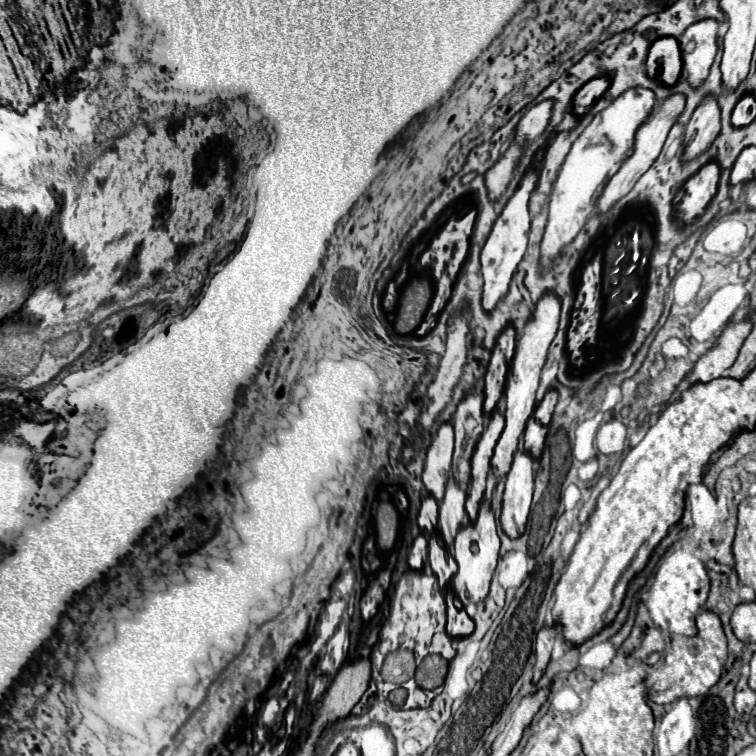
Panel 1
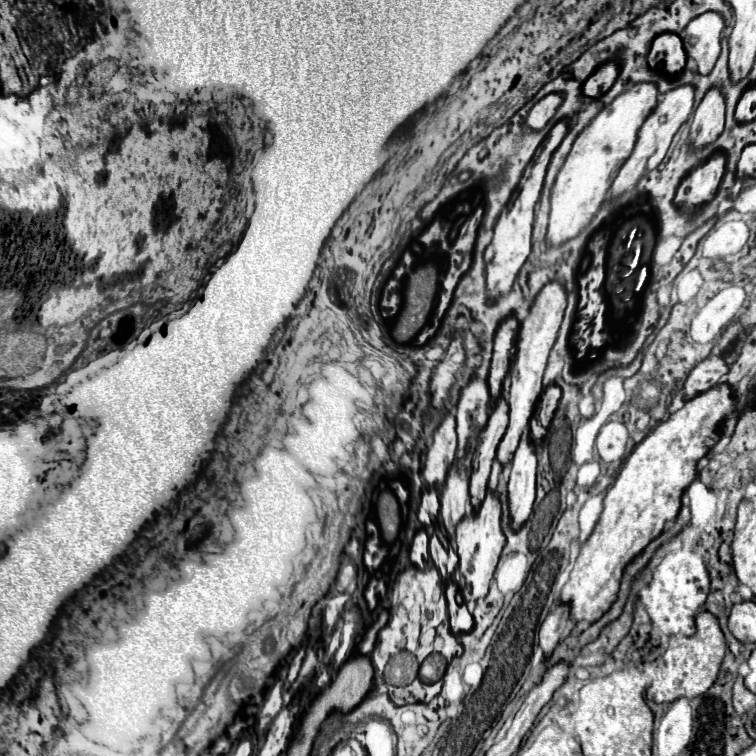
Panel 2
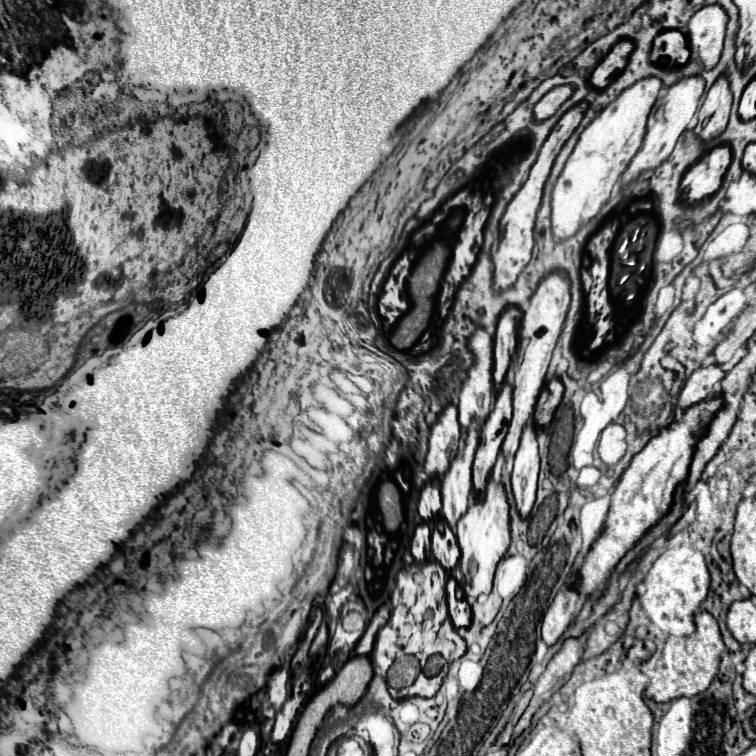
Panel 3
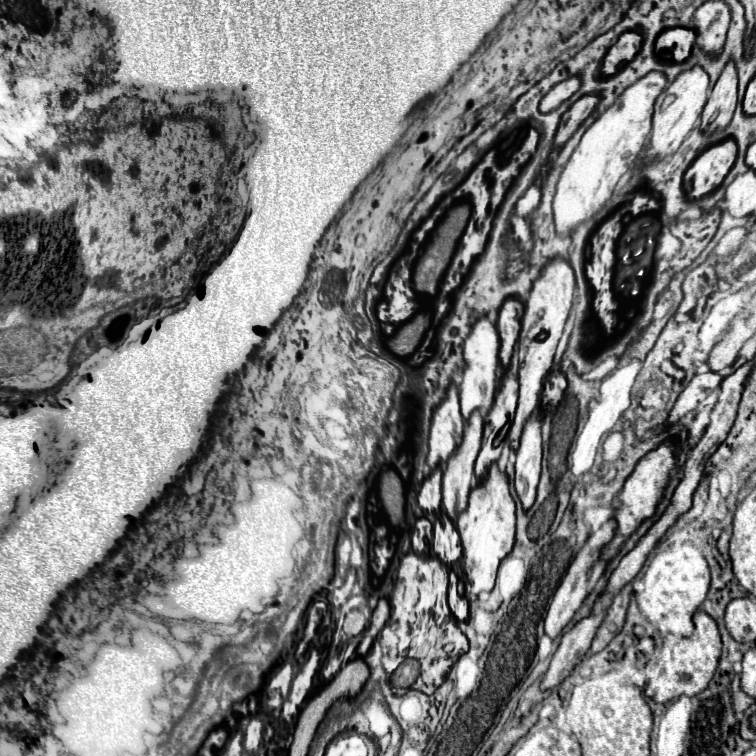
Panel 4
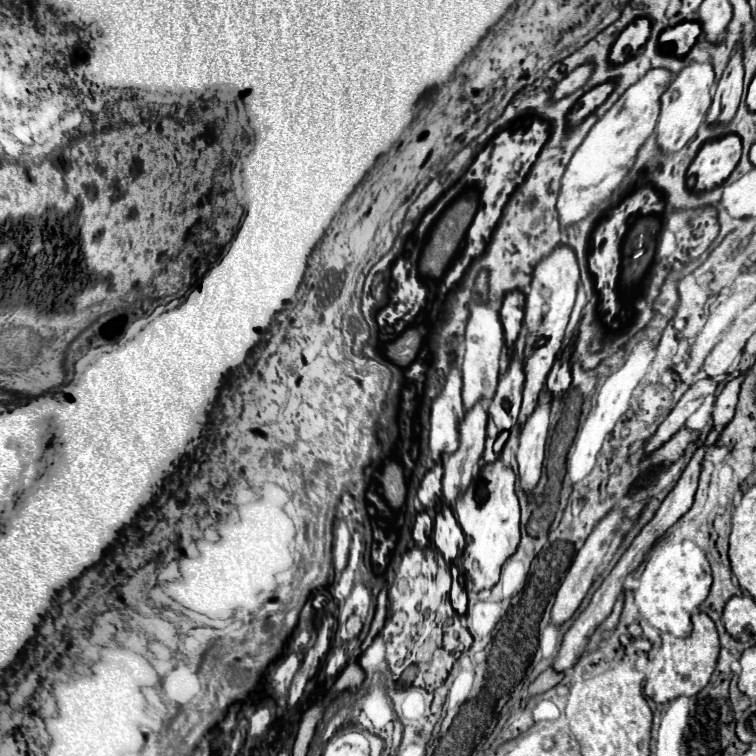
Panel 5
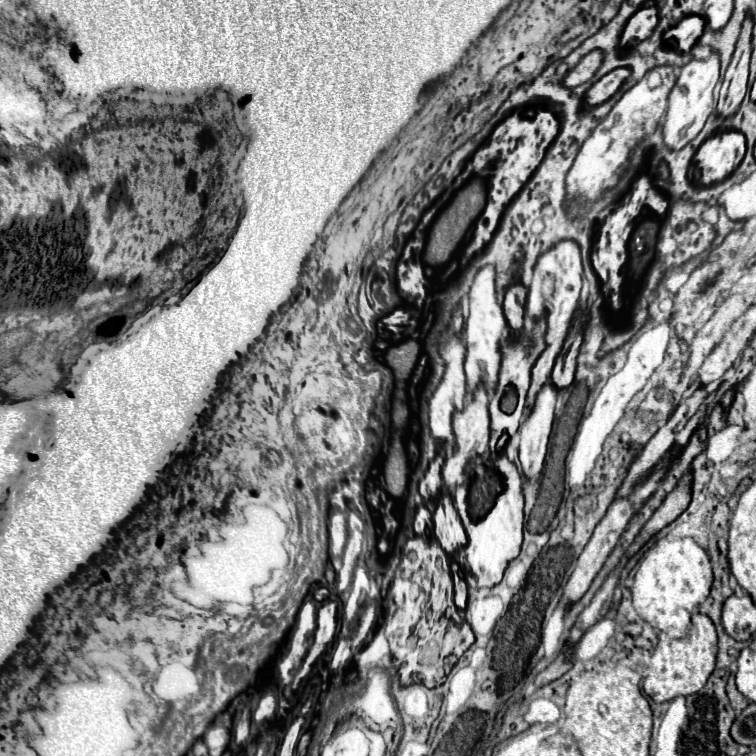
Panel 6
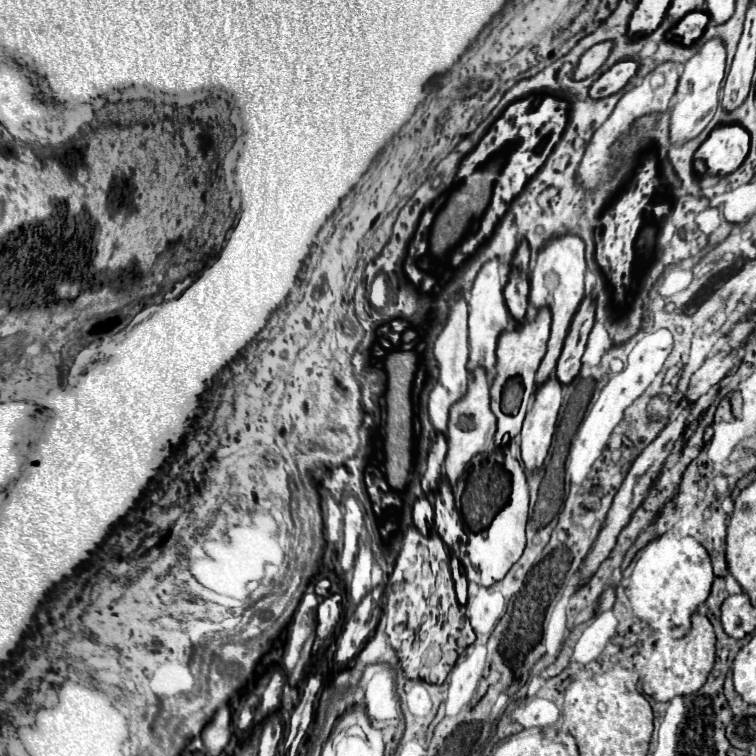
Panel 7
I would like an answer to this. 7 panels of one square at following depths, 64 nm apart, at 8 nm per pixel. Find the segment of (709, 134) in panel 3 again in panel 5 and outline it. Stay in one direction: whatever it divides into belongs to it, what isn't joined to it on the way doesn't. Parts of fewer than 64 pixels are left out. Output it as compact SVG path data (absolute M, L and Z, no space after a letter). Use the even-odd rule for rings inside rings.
M734 52L734 56L730 58L724 76L718 82L718 90L716 96L720 96L720 102L716 104L716 112L718 118L714 122L718 124L728 124L734 114L736 108L740 104L740 96L742 96L742 78L744 78L744 68L742 68L742 52Z

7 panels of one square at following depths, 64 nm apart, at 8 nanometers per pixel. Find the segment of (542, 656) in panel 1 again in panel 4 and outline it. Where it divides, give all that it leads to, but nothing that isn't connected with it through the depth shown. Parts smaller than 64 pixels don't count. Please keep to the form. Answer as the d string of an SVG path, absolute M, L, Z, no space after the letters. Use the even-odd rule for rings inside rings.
M610 518L606 524L602 524L602 528L600 528L598 532L594 532L594 534L588 538L588 542L584 544L584 548L578 552L578 556L576 556L576 558L574 558L574 562L570 564L570 568L568 568L568 572L566 572L564 580L560 582L560 586L558 586L558 590L556 590L554 598L552 598L552 604L550 604L550 608L548 608L546 620L544 620L544 632L546 632L546 636L550 636L552 640L554 640L556 636L560 636L560 634L562 634L564 626L566 626L566 624L574 618L576 610L582 606L584 598L588 596L588 580L590 580L592 566L596 564L596 560L598 560L598 556L600 556L602 546L604 546L606 542L610 542L610 540L612 540L612 536L614 536L614 528L616 528L616 522L614 522L612 518Z

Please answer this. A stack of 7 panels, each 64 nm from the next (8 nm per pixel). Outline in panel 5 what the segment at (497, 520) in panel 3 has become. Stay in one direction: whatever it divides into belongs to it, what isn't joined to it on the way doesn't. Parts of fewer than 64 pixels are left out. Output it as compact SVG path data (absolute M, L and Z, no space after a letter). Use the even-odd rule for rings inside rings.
M500 460L480 468L478 480L472 484L474 498L470 498L470 512L456 512L460 528L466 538L464 570L474 582L474 590L490 590L498 578L502 564L516 552L520 542L520 506L514 492L516 474Z

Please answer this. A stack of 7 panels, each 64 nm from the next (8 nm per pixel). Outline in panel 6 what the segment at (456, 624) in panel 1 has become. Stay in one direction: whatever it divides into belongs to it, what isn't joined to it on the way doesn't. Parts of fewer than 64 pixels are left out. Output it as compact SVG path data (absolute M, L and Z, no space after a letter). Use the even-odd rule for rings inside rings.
M452 561L450 569L454 584L454 604L456 604L456 608L464 610L464 608L467 607L468 602L467 584L462 580L462 576L459 575L460 566L457 562Z

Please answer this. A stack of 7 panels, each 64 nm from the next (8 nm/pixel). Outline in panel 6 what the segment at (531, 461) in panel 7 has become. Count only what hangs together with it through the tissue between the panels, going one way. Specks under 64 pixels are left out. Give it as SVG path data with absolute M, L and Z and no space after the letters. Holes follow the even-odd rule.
M546 382L536 396L536 404L530 416L520 426L520 464L526 480L538 480L542 474L554 422L556 396L556 388Z

